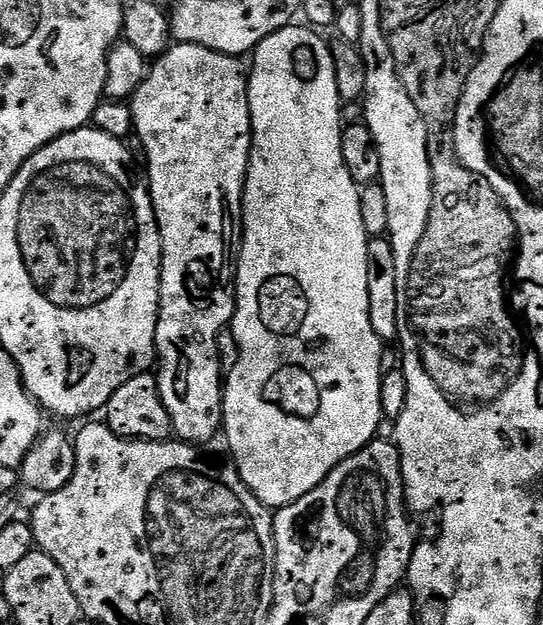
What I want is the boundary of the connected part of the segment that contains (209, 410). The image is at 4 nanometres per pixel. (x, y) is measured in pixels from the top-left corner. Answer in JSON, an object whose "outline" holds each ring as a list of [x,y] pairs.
{"outline":[[[173,43],[171,47],[160,56],[157,56],[151,61],[148,77],[142,82],[142,86],[138,86],[138,90],[131,98],[132,106],[132,126],[134,129],[135,139],[142,141],[146,148],[146,158],[148,159],[148,167],[146,169],[146,187],[149,194],[152,195],[152,209],[156,212],[156,221],[160,227],[160,241],[162,242],[162,266],[160,267],[160,313],[158,314],[158,322],[156,323],[156,359],[155,363],[160,364],[160,372],[158,371],[158,379],[160,381],[160,397],[166,406],[166,410],[170,414],[170,422],[172,423],[172,431],[185,444],[194,444],[197,446],[205,446],[211,442],[215,436],[219,437],[222,432],[224,422],[224,380],[222,379],[222,365],[220,362],[220,351],[216,345],[216,341],[220,339],[221,332],[225,331],[231,325],[232,315],[236,312],[236,260],[240,257],[240,239],[244,233],[244,183],[246,182],[246,174],[248,173],[248,163],[250,162],[250,150],[252,149],[252,119],[250,118],[250,102],[248,101],[248,72],[246,71],[239,59],[235,56],[227,56],[221,52],[214,50],[206,50],[206,46],[194,46],[193,44]]]}

